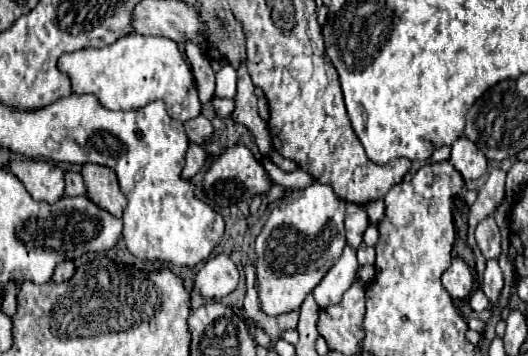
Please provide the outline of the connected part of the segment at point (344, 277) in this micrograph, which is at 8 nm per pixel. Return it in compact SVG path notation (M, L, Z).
M346 244L342 256L338 258L338 262L326 272L326 276L322 278L322 282L312 292L314 300L318 302L318 306L326 308L330 304L338 304L342 300L342 294L354 282L356 272L358 272L356 250Z

